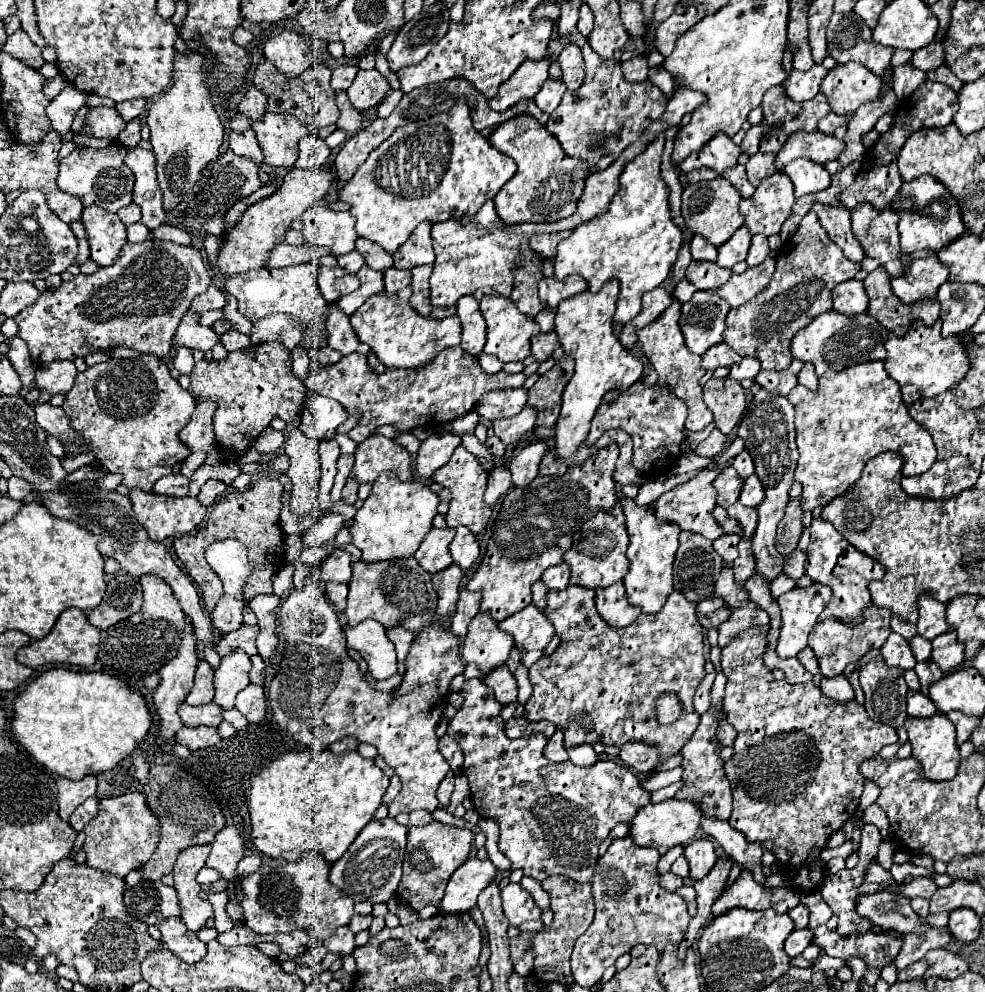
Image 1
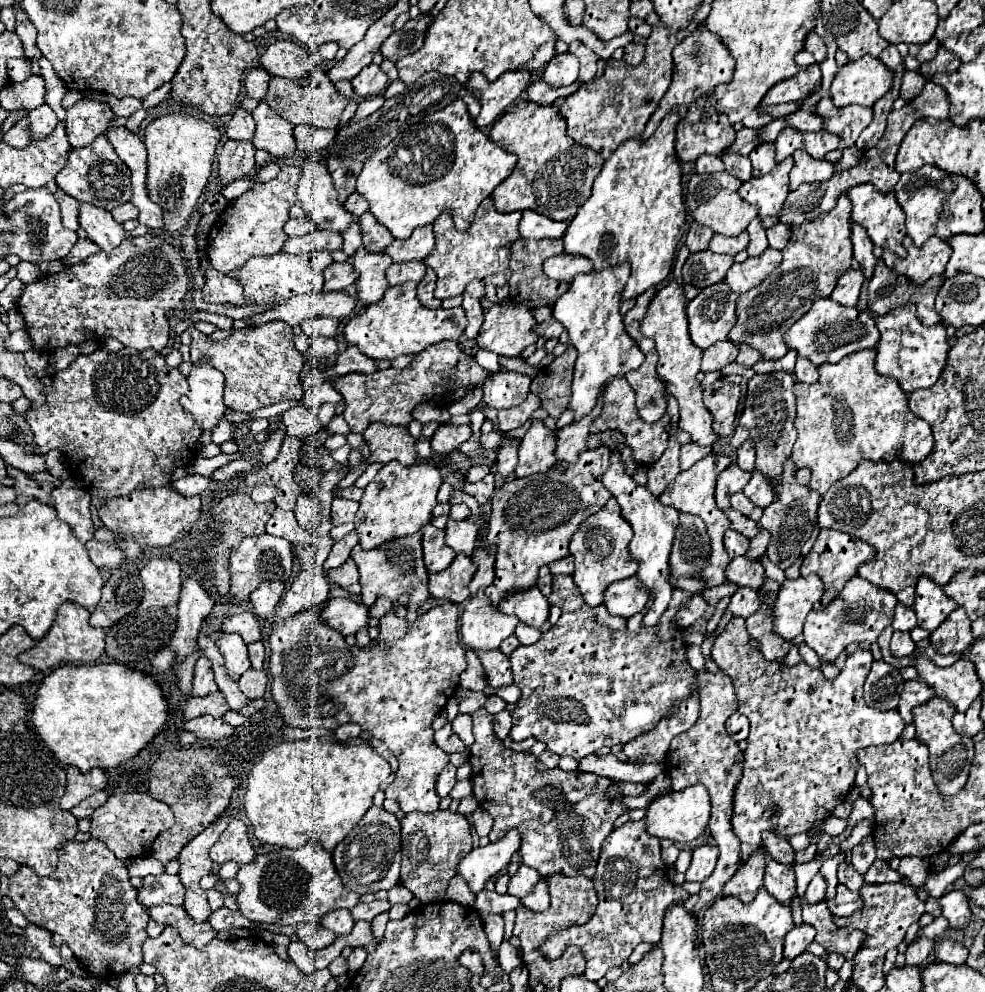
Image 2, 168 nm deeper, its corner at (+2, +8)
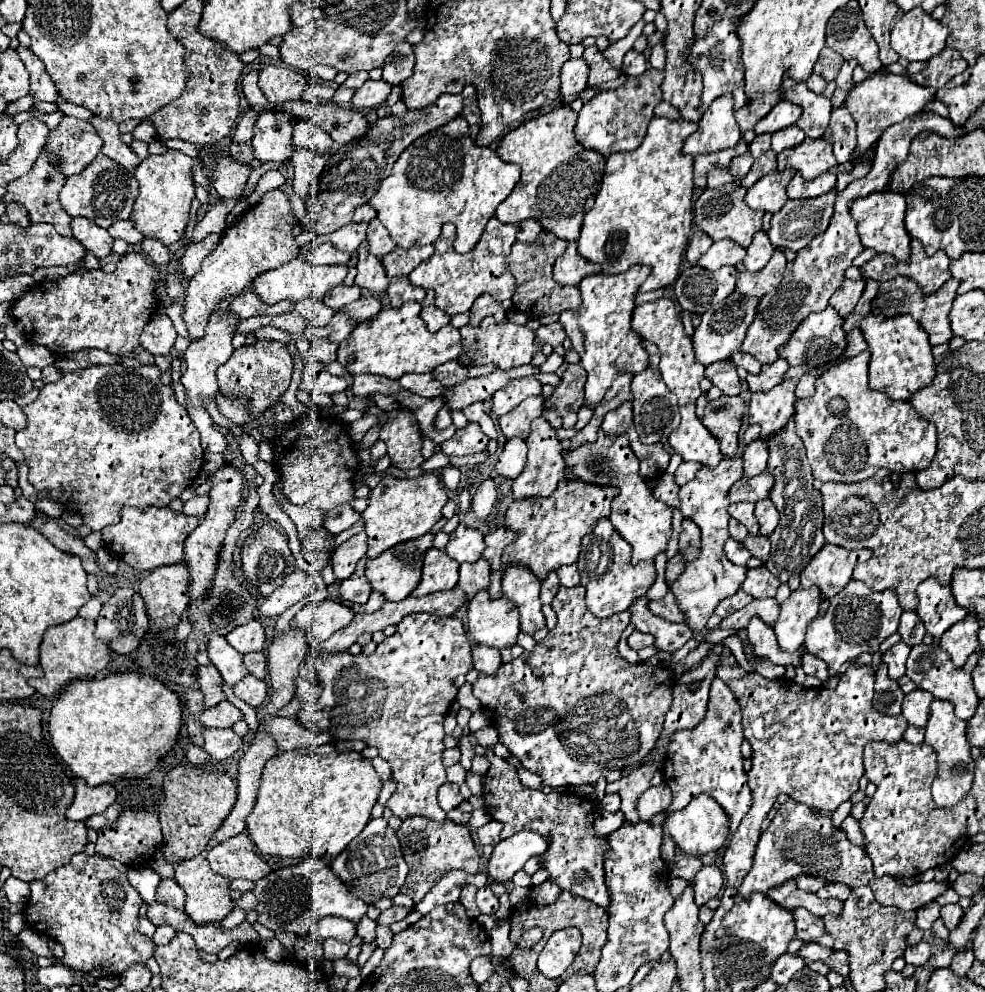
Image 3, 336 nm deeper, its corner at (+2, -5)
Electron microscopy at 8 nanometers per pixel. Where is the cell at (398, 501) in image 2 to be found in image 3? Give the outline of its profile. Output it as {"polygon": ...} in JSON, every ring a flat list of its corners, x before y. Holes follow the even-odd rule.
{"polygon":[[424,473,414,479,396,479,396,477,384,477,372,491,368,499,368,507,362,513,362,519,366,523,368,533,368,557,374,559,386,549,426,535,432,525,436,525,442,517,442,507,446,505,448,495,444,485,440,483,438,475]]}

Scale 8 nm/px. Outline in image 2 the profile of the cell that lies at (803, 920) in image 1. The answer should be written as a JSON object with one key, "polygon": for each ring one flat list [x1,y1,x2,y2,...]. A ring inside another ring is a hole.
{"polygon":[[816,874,812,878,812,882,808,884,808,890,806,890,806,898,808,902,820,902,824,898,824,890,826,890,826,882,820,874]]}

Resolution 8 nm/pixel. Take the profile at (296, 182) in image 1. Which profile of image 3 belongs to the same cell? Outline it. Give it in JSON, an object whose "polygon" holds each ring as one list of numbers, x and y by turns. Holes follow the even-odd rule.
{"polygon":[[272,189,264,195,262,203,250,207,234,227,228,227,224,231,218,247,202,261,200,271,190,279,186,289,182,319,188,327,188,335,192,341,204,337,206,321,210,313,218,307,218,303,228,297,240,295,248,287,248,283,262,271,276,269,298,257,300,249,294,241,294,235,290,233,294,225,296,221,288,197,280,189]]}

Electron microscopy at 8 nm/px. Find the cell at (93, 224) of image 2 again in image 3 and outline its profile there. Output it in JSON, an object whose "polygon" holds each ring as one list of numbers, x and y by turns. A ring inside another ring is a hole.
{"polygon":[[76,217,70,223,72,235,76,241,80,241,90,253,94,253,98,259,108,257,112,253,112,237,106,229,98,227,94,221,86,217]]}

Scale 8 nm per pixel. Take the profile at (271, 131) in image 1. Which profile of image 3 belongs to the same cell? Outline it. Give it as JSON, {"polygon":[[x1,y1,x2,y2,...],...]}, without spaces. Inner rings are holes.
{"polygon":[[264,111,254,125,254,157,260,161,288,161,292,155,292,121,284,111]]}

